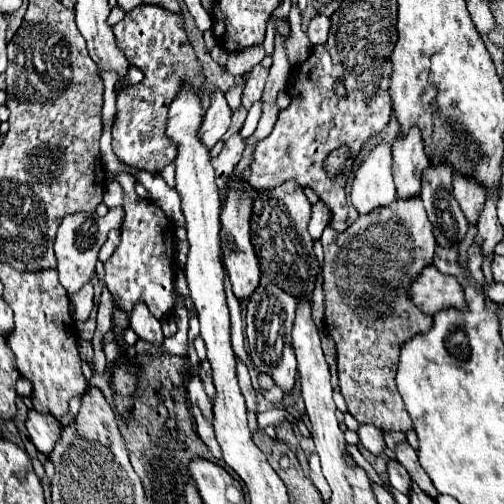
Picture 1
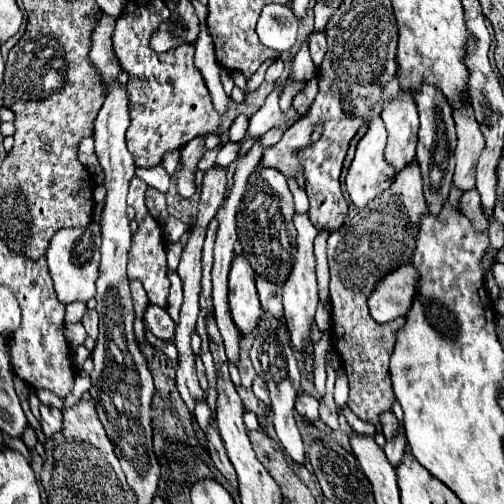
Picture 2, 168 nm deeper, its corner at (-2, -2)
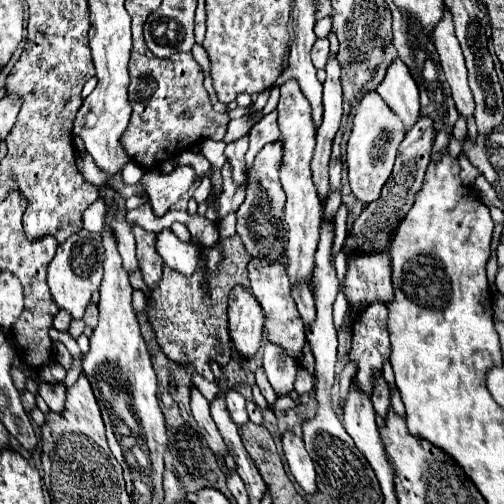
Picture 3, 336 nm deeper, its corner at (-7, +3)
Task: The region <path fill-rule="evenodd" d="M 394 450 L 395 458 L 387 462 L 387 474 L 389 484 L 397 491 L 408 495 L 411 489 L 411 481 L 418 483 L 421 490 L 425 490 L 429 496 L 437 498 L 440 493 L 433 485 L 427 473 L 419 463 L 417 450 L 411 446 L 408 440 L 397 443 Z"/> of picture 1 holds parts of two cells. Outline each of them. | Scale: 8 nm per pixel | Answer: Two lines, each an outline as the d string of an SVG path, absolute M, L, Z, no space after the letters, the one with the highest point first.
M408 440L397 443L396 446L394 450L395 458L399 463L405 466L412 481L418 483L419 488L425 490L425 493L428 493L429 496L437 498L440 493L437 492L431 479L429 479L423 467L421 467L417 456L417 450L411 446Z
M390 458L387 462L387 474L389 474L389 484L404 495L409 494L412 478L405 466L399 463L396 458Z

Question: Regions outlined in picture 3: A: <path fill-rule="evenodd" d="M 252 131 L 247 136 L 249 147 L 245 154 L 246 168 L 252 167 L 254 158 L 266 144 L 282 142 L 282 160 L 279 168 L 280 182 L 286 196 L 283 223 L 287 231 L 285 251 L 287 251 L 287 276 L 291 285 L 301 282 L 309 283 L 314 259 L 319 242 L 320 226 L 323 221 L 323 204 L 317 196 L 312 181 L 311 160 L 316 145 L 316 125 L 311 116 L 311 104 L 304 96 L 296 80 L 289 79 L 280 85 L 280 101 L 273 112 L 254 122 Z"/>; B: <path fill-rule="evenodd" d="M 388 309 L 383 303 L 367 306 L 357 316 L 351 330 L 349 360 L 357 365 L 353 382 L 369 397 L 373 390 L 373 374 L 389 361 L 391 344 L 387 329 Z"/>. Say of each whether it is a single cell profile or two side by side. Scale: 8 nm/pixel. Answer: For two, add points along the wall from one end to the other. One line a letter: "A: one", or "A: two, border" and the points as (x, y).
A: two, border (275, 109), (277, 113), (276, 123), (281, 140)
B: one

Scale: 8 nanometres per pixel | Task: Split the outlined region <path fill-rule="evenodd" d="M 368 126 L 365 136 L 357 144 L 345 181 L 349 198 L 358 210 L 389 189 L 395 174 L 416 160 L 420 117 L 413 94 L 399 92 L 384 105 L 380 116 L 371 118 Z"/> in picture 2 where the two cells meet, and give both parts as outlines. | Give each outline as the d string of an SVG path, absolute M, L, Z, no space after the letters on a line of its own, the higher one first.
M399 92L384 105L380 117L388 133L385 161L396 174L416 160L420 117L413 94Z
M375 116L371 118L368 126L365 136L357 144L355 158L352 160L345 181L349 198L358 210L365 208L369 201L376 199L386 189L389 189L393 178L395 178L393 167L385 161L384 149L386 148L388 133L383 120L380 116Z

